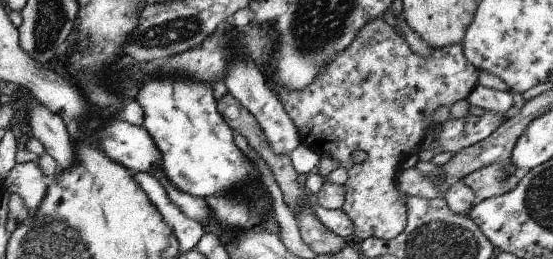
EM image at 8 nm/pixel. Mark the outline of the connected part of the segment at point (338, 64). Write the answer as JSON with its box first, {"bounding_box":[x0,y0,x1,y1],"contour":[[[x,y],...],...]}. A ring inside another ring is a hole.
{"bounding_box":[272,18,478,240],"contour":[[[378,18],[373,22],[367,23],[364,27],[360,28],[358,35],[352,40],[352,43],[345,49],[342,50],[342,53],[336,54],[333,56],[331,61],[327,64],[323,71],[320,74],[317,74],[315,80],[307,85],[304,89],[301,90],[285,90],[280,86],[275,86],[272,91],[279,99],[279,102],[282,104],[286,115],[291,119],[291,122],[296,126],[299,143],[306,144],[306,147],[309,147],[312,151],[315,151],[320,157],[328,155],[333,159],[338,161],[338,165],[343,167],[347,171],[347,180],[343,183],[345,187],[344,201],[341,210],[350,218],[350,221],[353,223],[353,235],[356,235],[358,239],[365,240],[366,238],[380,238],[383,240],[389,240],[394,236],[397,236],[399,233],[402,233],[406,223],[406,214],[405,214],[405,195],[402,192],[399,192],[396,186],[396,177],[398,176],[399,165],[402,162],[402,159],[406,155],[412,153],[418,153],[420,151],[419,145],[421,144],[421,139],[423,138],[423,131],[432,123],[432,113],[434,109],[444,105],[450,107],[455,101],[459,99],[464,99],[467,95],[473,90],[473,87],[477,84],[478,71],[470,62],[463,56],[461,50],[461,44],[452,44],[449,46],[444,46],[441,48],[431,48],[432,54],[430,58],[422,58],[412,52],[407,44],[404,42],[404,38],[400,37],[398,31],[395,31],[382,19]],[[354,151],[364,151],[366,153],[366,158],[361,163],[354,163],[352,161],[352,153]]]}

